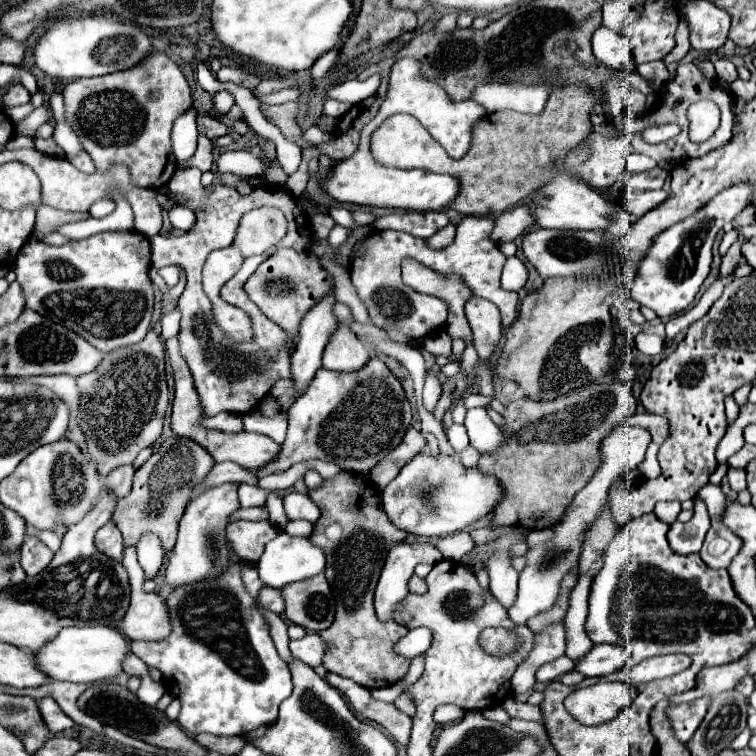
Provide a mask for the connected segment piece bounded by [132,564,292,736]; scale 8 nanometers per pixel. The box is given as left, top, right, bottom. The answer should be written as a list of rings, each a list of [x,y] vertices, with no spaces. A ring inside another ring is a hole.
[[[232,564],[226,574],[174,588],[168,596],[172,634],[160,642],[132,642],[132,652],[148,666],[162,672],[166,692],[180,698],[182,710],[178,724],[190,734],[216,734],[216,736],[242,736],[260,726],[272,726],[278,720],[278,706],[292,694],[292,678],[288,664],[278,656],[268,632],[268,622],[246,592],[240,580],[238,564]]]

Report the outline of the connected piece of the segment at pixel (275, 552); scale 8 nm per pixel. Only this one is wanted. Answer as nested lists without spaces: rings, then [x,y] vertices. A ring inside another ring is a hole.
[[[280,532],[274,540],[266,544],[266,550],[258,562],[258,574],[260,580],[272,588],[284,588],[286,584],[308,580],[312,576],[322,574],[326,568],[326,554],[322,554],[322,548],[314,546],[310,538],[294,538],[286,532]]]

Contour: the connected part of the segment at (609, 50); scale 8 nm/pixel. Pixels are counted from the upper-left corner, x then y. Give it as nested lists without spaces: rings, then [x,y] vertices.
[[[598,30],[592,36],[592,52],[598,62],[612,70],[632,70],[632,52],[622,34],[614,30]]]

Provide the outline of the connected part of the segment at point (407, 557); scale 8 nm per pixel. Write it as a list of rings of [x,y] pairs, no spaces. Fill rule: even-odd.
[[[400,542],[392,546],[386,564],[382,568],[376,594],[374,594],[374,606],[378,620],[388,622],[394,616],[394,608],[398,602],[402,602],[408,596],[408,580],[414,574],[416,564],[436,564],[442,560],[442,554],[430,546],[430,544],[408,544]]]

